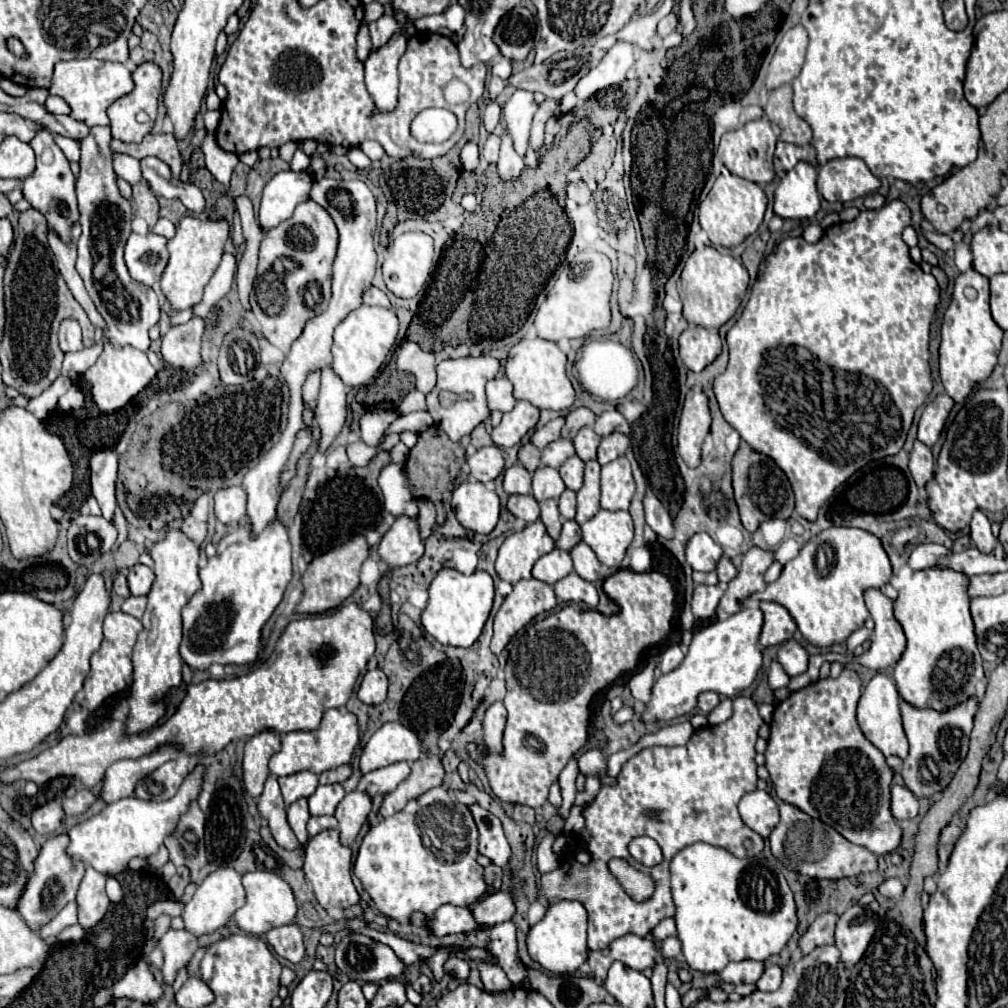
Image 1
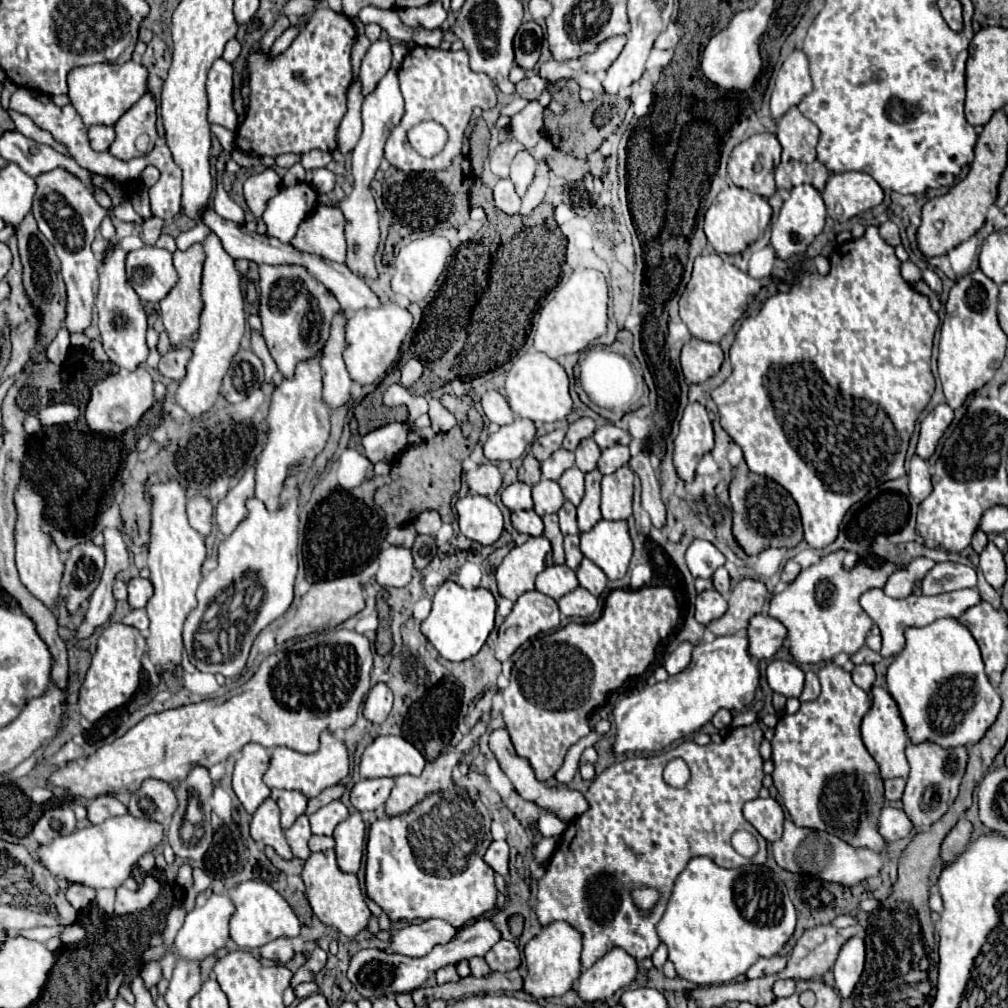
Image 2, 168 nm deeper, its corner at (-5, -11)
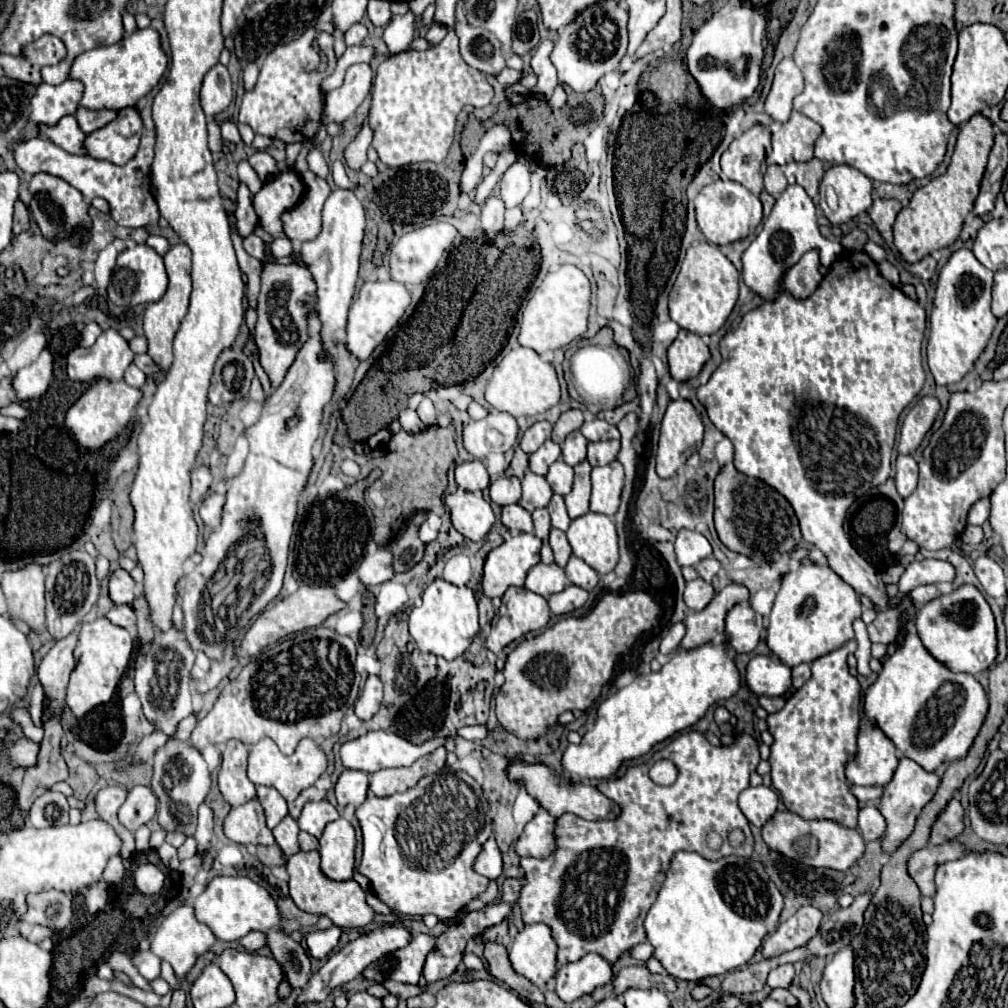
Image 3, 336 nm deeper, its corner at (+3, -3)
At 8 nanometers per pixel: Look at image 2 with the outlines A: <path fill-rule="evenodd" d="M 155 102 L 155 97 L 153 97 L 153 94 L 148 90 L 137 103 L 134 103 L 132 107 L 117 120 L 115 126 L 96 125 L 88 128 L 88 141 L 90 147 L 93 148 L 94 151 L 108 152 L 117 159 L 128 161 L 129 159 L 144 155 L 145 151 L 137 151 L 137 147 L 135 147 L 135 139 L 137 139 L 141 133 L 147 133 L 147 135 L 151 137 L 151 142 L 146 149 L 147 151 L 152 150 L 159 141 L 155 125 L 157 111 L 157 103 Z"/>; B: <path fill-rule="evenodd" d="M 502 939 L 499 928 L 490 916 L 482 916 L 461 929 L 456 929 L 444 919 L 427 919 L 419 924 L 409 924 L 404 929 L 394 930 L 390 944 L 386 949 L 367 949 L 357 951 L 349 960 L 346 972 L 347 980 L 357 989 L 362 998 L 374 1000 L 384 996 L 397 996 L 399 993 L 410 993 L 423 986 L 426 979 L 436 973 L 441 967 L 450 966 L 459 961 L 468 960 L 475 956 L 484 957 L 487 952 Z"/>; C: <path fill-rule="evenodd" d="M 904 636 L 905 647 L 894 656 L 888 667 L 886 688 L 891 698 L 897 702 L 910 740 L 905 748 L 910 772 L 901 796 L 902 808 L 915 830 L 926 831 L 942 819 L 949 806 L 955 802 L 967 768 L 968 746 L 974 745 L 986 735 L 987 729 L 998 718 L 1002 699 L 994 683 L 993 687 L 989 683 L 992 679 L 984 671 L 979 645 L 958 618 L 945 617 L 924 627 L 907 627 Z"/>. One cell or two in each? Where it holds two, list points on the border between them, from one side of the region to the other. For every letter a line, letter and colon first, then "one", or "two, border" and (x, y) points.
A: two, border (114, 126), (115, 135), (108, 146), (108, 152)
B: two, border (459, 929), (454, 938), (446, 943), (436, 944), (423, 956), (389, 953), (385, 950)
C: two, border (910, 742), (927, 740), (947, 748), (958, 745), (967, 746)

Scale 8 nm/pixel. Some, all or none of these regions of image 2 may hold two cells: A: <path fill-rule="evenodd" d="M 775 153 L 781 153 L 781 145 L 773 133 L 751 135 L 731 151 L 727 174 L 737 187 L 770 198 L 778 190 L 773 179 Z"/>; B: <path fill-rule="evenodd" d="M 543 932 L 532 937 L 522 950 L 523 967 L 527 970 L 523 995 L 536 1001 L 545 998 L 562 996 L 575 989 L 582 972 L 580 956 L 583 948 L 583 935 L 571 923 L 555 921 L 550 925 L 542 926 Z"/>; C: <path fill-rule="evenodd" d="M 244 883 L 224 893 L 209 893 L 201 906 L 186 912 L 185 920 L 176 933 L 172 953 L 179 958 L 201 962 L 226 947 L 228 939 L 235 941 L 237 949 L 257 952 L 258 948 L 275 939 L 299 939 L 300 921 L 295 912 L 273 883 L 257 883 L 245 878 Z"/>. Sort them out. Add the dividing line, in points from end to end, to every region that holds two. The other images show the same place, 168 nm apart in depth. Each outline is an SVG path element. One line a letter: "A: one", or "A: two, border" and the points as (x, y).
A: one
B: one
C: two, border (227, 891), (234, 905), (234, 911), (230, 916), (229, 922), (230, 937)

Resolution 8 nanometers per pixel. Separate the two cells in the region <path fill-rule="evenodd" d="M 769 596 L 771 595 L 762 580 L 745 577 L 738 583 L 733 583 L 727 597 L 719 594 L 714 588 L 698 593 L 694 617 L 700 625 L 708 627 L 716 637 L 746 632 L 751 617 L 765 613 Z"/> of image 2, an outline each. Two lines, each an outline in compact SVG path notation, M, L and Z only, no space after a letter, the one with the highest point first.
M745 577L738 583L733 583L727 596L727 612L706 627L716 637L746 632L751 617L765 613L769 596L771 595L762 580Z
M712 588L697 594L694 617L700 625L707 626L711 621L722 617L727 612L727 608L727 597Z

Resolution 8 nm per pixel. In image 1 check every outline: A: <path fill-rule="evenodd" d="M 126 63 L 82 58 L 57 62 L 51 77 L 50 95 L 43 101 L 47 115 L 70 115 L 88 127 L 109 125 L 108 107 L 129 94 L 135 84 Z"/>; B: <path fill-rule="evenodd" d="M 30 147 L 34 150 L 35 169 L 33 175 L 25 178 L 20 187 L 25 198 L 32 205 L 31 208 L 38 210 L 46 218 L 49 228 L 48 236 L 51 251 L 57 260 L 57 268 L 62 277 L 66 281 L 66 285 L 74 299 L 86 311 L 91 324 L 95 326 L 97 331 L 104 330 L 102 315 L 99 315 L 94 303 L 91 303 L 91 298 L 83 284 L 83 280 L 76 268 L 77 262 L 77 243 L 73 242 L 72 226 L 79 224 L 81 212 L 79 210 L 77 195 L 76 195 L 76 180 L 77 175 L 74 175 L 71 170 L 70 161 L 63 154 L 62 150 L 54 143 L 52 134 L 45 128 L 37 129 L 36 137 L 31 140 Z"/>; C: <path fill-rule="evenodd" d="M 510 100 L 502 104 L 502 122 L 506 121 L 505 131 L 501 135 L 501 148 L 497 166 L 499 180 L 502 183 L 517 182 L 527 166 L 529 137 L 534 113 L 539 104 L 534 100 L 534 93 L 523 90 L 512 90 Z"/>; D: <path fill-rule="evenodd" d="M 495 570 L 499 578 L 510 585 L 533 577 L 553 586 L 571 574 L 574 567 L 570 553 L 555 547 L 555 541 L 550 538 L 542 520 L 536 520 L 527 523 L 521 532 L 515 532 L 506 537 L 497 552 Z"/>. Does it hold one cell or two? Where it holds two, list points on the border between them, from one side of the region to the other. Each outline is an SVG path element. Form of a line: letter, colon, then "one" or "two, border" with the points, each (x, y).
A: two, border (50, 95), (59, 95), (69, 106), (70, 114)
B: two, border (49, 231), (52, 231), (67, 244), (73, 242)
C: two, border (505, 130), (513, 145), (513, 149), (526, 160)
D: two, border (554, 546), (533, 564), (530, 571), (531, 576)

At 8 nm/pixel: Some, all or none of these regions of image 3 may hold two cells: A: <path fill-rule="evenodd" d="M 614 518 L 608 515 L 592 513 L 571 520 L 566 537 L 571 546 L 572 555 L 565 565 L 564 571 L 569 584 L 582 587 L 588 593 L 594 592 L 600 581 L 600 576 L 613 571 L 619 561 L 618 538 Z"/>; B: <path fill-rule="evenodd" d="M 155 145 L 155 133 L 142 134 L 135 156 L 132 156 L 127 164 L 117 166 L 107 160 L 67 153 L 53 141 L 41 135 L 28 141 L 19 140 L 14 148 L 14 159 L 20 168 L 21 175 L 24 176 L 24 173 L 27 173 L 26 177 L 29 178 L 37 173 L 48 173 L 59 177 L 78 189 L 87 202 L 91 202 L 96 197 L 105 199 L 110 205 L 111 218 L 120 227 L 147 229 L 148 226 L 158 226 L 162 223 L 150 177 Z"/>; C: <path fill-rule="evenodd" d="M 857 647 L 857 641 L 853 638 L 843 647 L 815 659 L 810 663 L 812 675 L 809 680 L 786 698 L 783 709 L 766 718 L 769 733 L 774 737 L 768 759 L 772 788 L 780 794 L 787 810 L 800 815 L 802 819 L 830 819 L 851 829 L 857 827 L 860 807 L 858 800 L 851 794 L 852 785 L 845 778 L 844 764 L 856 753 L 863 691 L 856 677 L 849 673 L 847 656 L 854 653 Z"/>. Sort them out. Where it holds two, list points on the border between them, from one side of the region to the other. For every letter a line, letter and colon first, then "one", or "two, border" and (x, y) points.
A: two, border (572, 554), (582, 558), (600, 575)
B: one
C: one

